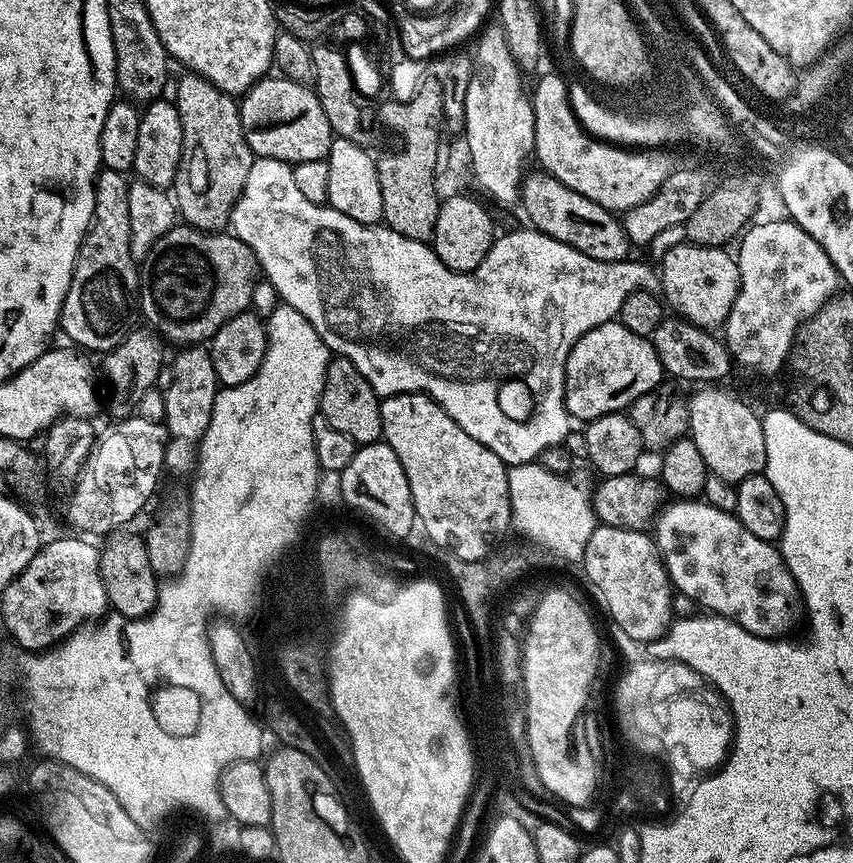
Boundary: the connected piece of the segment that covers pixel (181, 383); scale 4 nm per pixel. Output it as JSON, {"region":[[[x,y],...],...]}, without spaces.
{"region":[[[189,345],[189,346],[183,347],[182,349],[179,349],[177,352],[179,352],[179,353],[175,356],[173,362],[172,362],[172,359],[170,362],[170,372],[171,372],[171,368],[172,368],[172,374],[170,376],[171,382],[170,382],[168,388],[165,387],[165,390],[164,390],[164,401],[166,402],[166,414],[164,415],[163,421],[165,423],[165,426],[168,430],[168,435],[170,437],[168,444],[165,448],[165,467],[169,471],[171,469],[176,471],[173,473],[184,474],[184,473],[180,473],[180,472],[191,473],[193,471],[193,468],[195,467],[195,461],[198,456],[197,443],[199,443],[201,437],[204,436],[206,426],[209,425],[210,414],[213,412],[214,398],[216,397],[216,393],[218,393],[218,391],[220,389],[220,383],[217,378],[217,372],[214,370],[214,364],[213,364],[213,360],[212,360],[212,356],[211,356],[211,351],[207,347],[204,347],[203,345]]]}

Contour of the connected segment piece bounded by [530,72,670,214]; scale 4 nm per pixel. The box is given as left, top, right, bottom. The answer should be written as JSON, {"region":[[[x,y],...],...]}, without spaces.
{"region":[[[552,72],[546,73],[537,82],[536,89],[534,87],[531,89],[530,99],[534,110],[534,156],[535,159],[540,159],[539,167],[554,178],[558,178],[558,182],[570,186],[570,190],[582,194],[582,198],[598,202],[598,206],[613,214],[623,214],[634,206],[646,202],[667,178],[670,165],[664,161],[663,151],[629,150],[627,147],[596,139],[588,133],[573,112],[570,93],[568,94],[568,88],[564,85],[562,77],[555,76]]]}

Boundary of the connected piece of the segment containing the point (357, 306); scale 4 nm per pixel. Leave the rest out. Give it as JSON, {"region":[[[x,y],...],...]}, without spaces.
{"region":[[[261,156],[253,159],[250,166],[250,174],[246,174],[246,186],[238,198],[238,202],[232,208],[230,221],[231,235],[237,236],[256,256],[260,264],[260,270],[265,281],[273,284],[279,299],[288,304],[326,342],[329,353],[345,356],[370,382],[370,386],[376,395],[383,398],[402,394],[403,392],[422,392],[450,414],[470,438],[478,438],[482,446],[494,450],[498,458],[509,466],[524,464],[535,461],[547,448],[563,445],[564,439],[570,431],[570,417],[564,408],[564,363],[578,338],[586,334],[592,328],[605,324],[608,320],[616,320],[620,315],[622,302],[626,302],[626,294],[630,294],[636,288],[655,289],[658,284],[658,276],[648,264],[635,264],[632,258],[615,260],[614,262],[602,262],[598,258],[590,258],[590,254],[582,254],[582,250],[574,250],[574,246],[566,246],[566,242],[558,242],[558,238],[550,238],[546,234],[537,232],[531,226],[523,226],[517,232],[508,232],[497,235],[492,242],[492,249],[482,258],[482,262],[472,272],[455,272],[450,270],[438,258],[431,243],[414,238],[402,238],[394,229],[381,226],[380,224],[359,224],[354,218],[346,218],[338,210],[329,208],[327,204],[315,204],[310,202],[298,191],[298,185],[294,182],[292,173],[293,165]]]}

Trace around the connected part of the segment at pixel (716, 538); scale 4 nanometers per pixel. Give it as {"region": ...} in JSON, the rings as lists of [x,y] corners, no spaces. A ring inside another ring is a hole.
{"region":[[[680,498],[669,503],[654,521],[654,539],[660,555],[664,558],[664,569],[676,592],[689,595],[697,606],[709,613],[724,616],[742,626],[755,636],[784,638],[789,635],[796,620],[796,604],[801,603],[800,588],[790,574],[775,543],[758,538],[742,526],[742,522],[731,512],[723,512],[705,503],[700,498]]]}

